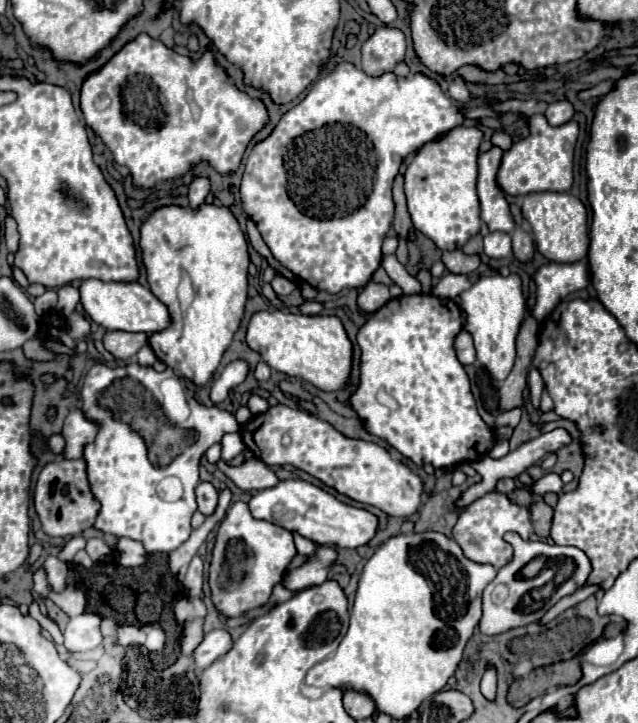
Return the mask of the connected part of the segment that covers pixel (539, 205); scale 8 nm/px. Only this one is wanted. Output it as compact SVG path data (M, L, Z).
M531 193L523 197L523 217L531 223L539 253L555 263L581 261L589 249L587 211L583 203L569 193Z

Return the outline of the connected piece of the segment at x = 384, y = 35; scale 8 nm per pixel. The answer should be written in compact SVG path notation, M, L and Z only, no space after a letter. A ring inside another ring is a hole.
M381 27L369 37L363 47L363 71L371 77L381 77L395 69L405 55L405 37L399 29Z

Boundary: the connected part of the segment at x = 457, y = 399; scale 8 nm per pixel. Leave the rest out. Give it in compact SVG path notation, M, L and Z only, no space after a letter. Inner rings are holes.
M421 293L421 295L401 295L397 299L387 301L381 309L371 313L367 317L367 321L361 325L361 329L357 331L357 343L359 343L359 349L361 349L359 385L353 391L353 395L349 397L349 405L357 413L357 417L363 421L363 427L371 435L377 435L377 437L385 439L391 447L395 447L403 457L411 459L417 467L423 467L427 463L431 463L433 467L455 467L457 463L463 463L463 461L477 461L477 459L485 457L495 443L493 429L487 427L477 413L477 407L475 407L475 401L473 401L473 395L471 395L471 387L469 387L469 377L463 371L463 365L459 363L459 359L455 355L455 349L453 349L453 339L459 331L461 331L461 309L459 309L459 305L453 299L445 301L445 299L439 299L435 295L425 295L425 293Z

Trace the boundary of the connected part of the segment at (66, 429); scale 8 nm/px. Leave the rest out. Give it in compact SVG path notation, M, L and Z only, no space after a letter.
M73 409L65 419L61 434L65 439L64 458L79 459L83 447L97 435L97 425L87 421L81 409Z

